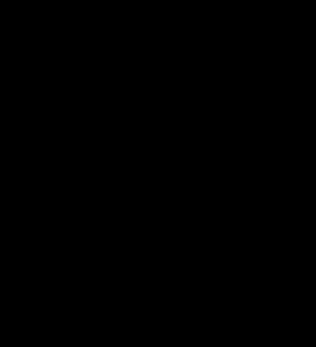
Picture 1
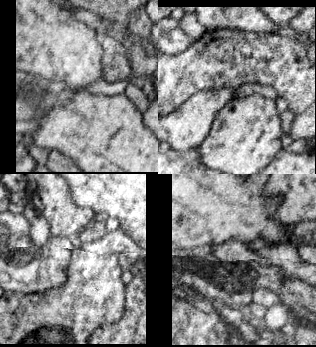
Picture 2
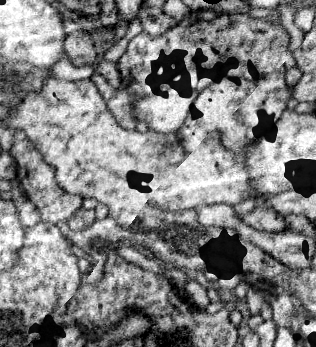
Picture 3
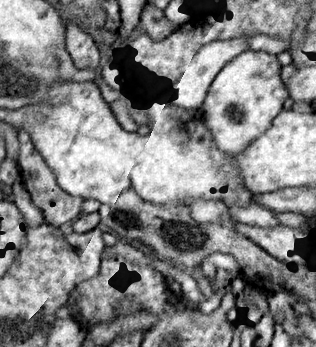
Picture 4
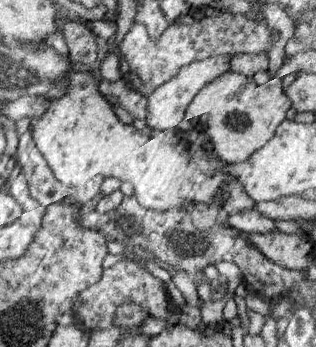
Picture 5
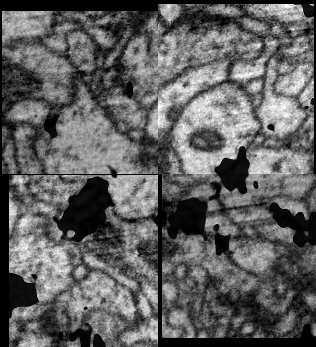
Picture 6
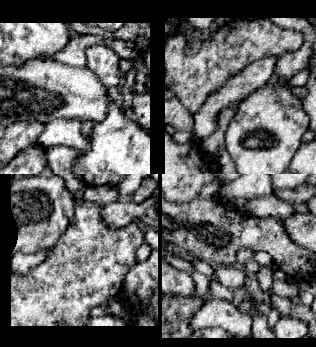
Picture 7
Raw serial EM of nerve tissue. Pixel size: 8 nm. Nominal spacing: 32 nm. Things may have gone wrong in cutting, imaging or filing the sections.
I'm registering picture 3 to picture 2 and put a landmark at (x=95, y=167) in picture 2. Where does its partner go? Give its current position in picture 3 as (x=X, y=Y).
(x=58, y=152)

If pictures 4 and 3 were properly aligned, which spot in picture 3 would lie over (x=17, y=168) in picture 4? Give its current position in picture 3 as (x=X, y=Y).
(x=14, y=166)

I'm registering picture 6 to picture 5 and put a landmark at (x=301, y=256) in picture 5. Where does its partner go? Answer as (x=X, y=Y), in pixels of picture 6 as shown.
(x=269, y=265)

